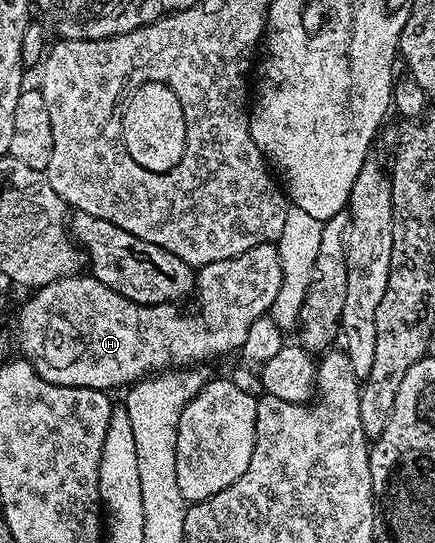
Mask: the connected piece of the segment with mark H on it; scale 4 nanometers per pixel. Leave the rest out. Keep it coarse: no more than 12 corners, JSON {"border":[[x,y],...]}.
{"border":[[276,244],[198,268],[195,309],[87,273],[19,311],[56,386],[113,390],[236,352],[282,286]]}

